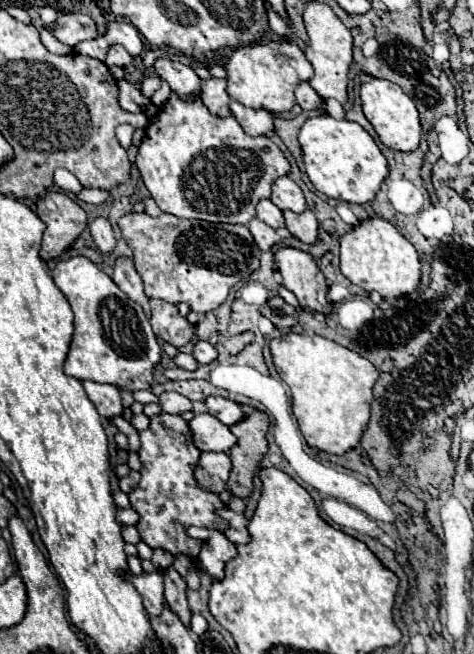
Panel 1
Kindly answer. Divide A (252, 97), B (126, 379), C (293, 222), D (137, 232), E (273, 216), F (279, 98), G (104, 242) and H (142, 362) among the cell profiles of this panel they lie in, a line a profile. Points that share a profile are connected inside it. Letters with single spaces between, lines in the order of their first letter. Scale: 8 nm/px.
A F
B H
C
D
E
G

